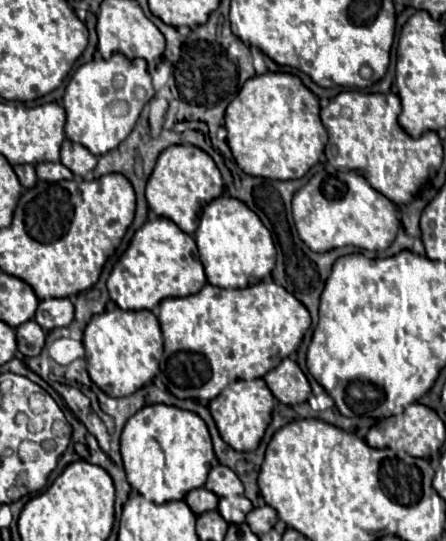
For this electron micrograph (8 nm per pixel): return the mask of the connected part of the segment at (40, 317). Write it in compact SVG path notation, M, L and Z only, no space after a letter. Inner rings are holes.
M68 297L44 299L40 301L34 319L36 323L40 323L40 327L44 327L44 331L50 331L56 327L68 327L68 323L72 323L74 319L74 305Z

